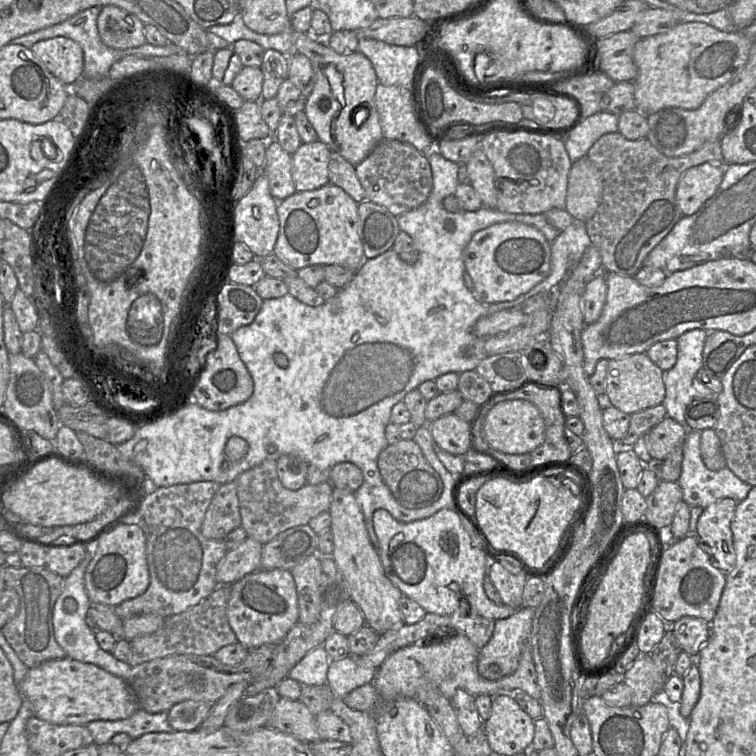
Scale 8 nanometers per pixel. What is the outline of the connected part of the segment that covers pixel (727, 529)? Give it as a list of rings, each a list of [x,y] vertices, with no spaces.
[[[722,498],[703,508],[695,529],[711,564],[723,573],[732,570],[736,562],[731,521],[737,503],[732,498]]]

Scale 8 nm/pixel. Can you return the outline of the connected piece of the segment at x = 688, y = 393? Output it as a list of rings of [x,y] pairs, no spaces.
[[[693,329],[683,333],[681,336],[677,338],[677,361],[675,365],[668,371],[664,371],[664,385],[665,385],[665,398],[662,404],[665,406],[667,411],[667,416],[677,421],[681,424],[686,430],[690,430],[690,428],[686,424],[685,420],[685,410],[686,407],[695,399],[694,391],[692,387],[692,381],[696,377],[696,373],[703,367],[703,349],[705,345],[705,340],[708,332],[702,329]]]

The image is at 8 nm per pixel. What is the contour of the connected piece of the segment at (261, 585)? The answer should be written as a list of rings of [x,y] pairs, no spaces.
[[[259,569],[229,585],[227,618],[237,642],[248,650],[280,643],[299,620],[296,585],[289,570]]]

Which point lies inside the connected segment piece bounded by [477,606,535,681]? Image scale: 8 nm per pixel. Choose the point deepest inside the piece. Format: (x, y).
(504, 649)

